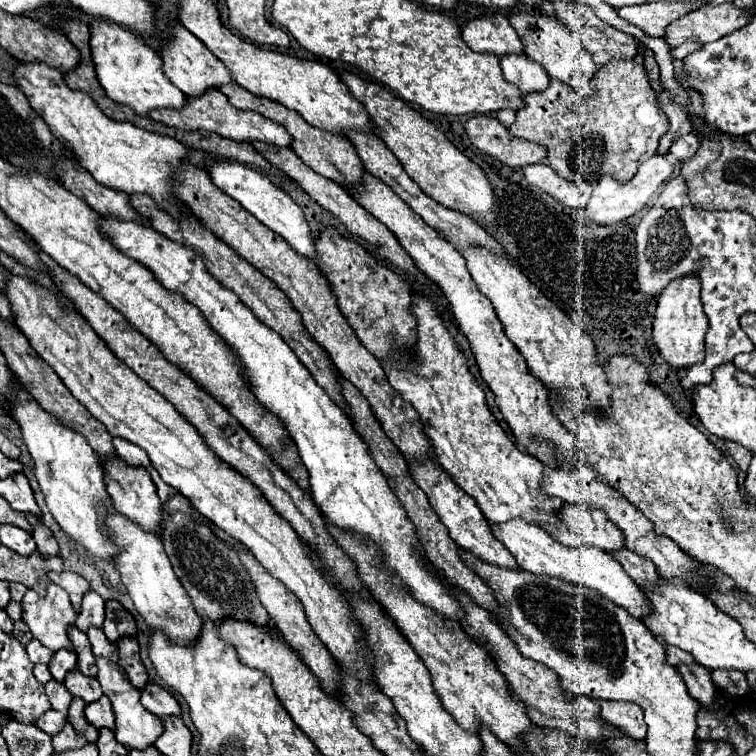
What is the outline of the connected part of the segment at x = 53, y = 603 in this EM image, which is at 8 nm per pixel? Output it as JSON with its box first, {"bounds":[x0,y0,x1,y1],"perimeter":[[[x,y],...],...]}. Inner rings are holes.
{"bounds":[21,584,77,652],"perimeter":[[[49,584],[43,598],[39,598],[35,590],[27,590],[21,600],[21,608],[23,622],[43,646],[53,652],[61,648],[73,650],[67,638],[67,626],[75,622],[77,612],[73,610],[69,596],[63,588]]]}

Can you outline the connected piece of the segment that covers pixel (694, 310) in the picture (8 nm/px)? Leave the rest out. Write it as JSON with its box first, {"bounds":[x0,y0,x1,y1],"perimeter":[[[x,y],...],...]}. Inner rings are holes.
{"bounds":[653,276,709,368],"perimeter":[[[683,276],[679,280],[673,280],[663,294],[657,300],[657,312],[653,320],[653,340],[661,354],[661,358],[673,368],[689,368],[697,362],[703,362],[705,356],[705,332],[709,330],[707,316],[701,306],[699,298],[701,284],[695,280],[695,276]]]}

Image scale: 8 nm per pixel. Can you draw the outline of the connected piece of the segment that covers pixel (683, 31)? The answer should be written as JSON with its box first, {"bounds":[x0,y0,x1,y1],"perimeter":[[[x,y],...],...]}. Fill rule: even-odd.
{"bounds":[663,4,747,48],"perimeter":[[[719,4],[719,6],[703,6],[699,10],[693,10],[681,18],[677,18],[673,24],[665,28],[663,40],[675,48],[685,42],[699,42],[707,44],[713,40],[723,38],[725,34],[731,34],[733,30],[747,24],[747,10],[735,8],[733,4]]]}

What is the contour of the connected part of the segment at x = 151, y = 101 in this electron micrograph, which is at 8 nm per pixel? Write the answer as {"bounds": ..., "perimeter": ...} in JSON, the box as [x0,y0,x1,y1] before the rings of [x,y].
{"bounds":[91,20,187,118],"perimeter":[[[99,20],[91,24],[91,56],[95,64],[97,78],[105,88],[107,96],[123,106],[129,106],[137,116],[147,118],[151,110],[157,108],[183,108],[187,104],[187,96],[167,80],[163,72],[163,64],[157,52],[153,52],[141,36],[115,26],[111,22]]]}

